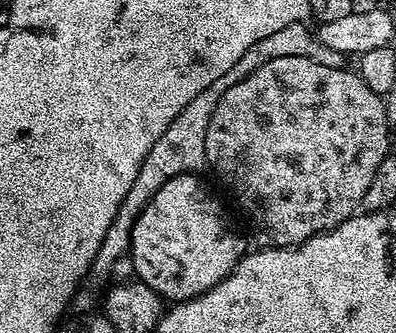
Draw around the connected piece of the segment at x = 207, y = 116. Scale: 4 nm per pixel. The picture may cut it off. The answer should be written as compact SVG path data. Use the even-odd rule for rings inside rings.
M305 23L283 26L280 30L276 30L276 34L268 34L268 38L260 38L260 42L248 46L248 51L240 57L240 62L236 62L236 66L232 66L232 70L228 70L224 78L216 78L216 82L212 82L208 90L200 90L200 94L196 94L196 98L192 98L192 102L188 102L188 106L184 106L184 110L176 114L172 126L168 126L168 130L160 134L156 146L148 150L148 158L144 158L140 166L140 174L136 174L136 182L132 182L132 190L128 190L128 198L124 198L120 210L116 210L116 218L112 218L112 226L108 226L108 234L104 234L104 242L100 242L100 250L96 250L96 258L92 262L90 273L83 278L78 289L74 291L74 297L70 299L69 311L75 317L89 316L99 311L104 293L112 284L113 266L120 258L128 255L132 230L136 226L138 215L146 209L148 202L160 190L160 186L164 186L164 182L177 176L201 173L201 168L207 167L204 138L208 138L208 122L212 122L212 110L216 110L216 102L220 102L220 98L229 88L236 86L236 82L240 82L248 74L252 74L252 70L264 66L264 62L272 62L272 58L295 56L320 62L320 66L347 67L347 56L336 50L328 50L328 46L320 43L317 35L311 29L309 32L306 27Z

